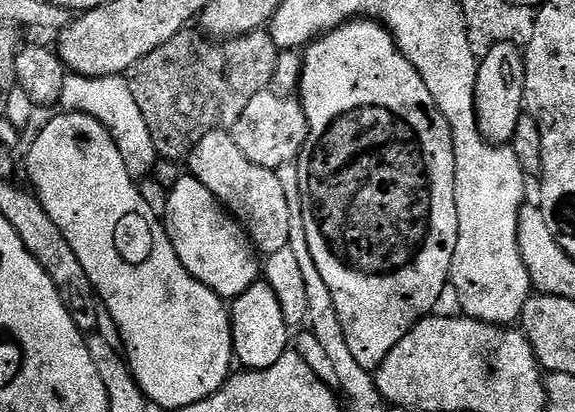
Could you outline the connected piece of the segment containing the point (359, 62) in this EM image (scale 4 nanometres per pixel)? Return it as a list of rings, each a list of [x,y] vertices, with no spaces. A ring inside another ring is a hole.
[[[349,21],[338,29],[315,40],[307,48],[308,56],[304,59],[304,72],[300,75],[300,92],[298,98],[305,108],[311,109],[310,131],[316,139],[316,152],[312,155],[312,164],[308,167],[308,191],[312,194],[312,219],[316,228],[307,232],[309,255],[317,266],[329,288],[345,331],[346,344],[366,370],[375,372],[404,335],[407,335],[421,319],[435,308],[438,297],[449,286],[452,273],[452,262],[458,245],[458,209],[456,208],[456,155],[452,151],[452,129],[444,120],[444,114],[436,106],[426,81],[410,65],[410,61],[396,46],[387,27],[379,21]]]

